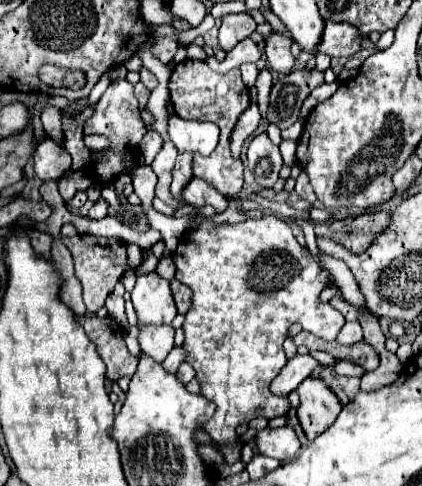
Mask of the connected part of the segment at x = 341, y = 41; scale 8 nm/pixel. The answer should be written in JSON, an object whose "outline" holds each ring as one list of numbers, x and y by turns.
{"outline":[[325,21,323,37,319,41,319,51,327,53,331,57,349,57,355,51,361,49,375,48,372,41,359,41,359,33,349,23,333,23]]}

